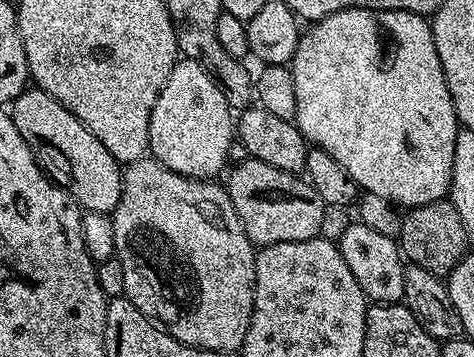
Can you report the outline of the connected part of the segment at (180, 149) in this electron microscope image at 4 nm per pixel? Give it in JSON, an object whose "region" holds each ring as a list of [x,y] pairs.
{"region":[[[186,58],[176,60],[165,86],[161,86],[161,94],[157,94],[157,102],[149,118],[147,146],[150,155],[177,174],[194,180],[209,180],[218,177],[218,172],[222,173],[228,167],[232,139],[233,110],[225,102],[225,94],[221,94],[215,79],[197,62]]]}

